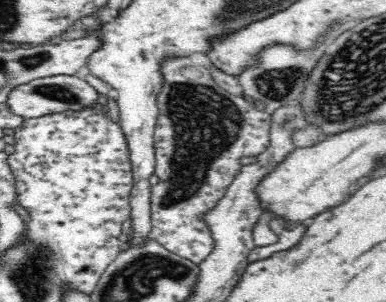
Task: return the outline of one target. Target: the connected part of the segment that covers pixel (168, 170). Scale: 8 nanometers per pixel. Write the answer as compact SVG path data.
M188 57L167 58L162 65L164 82L156 101L159 115L153 133L155 173L159 181L151 186L149 233L171 253L199 264L213 251L213 236L199 215L215 207L225 195L241 169L241 157L257 155L267 149L271 116L269 111L259 110L245 98L219 87L205 66L199 65L195 71L191 69L193 65Z

